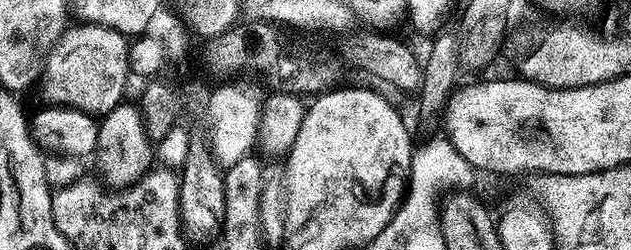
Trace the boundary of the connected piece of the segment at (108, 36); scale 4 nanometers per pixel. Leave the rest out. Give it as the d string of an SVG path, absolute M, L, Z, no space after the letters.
M83 22L82 27L67 26L53 40L54 48L46 55L46 68L41 68L42 95L50 105L70 107L86 115L103 117L123 102L126 77L131 74L127 36L98 23Z

